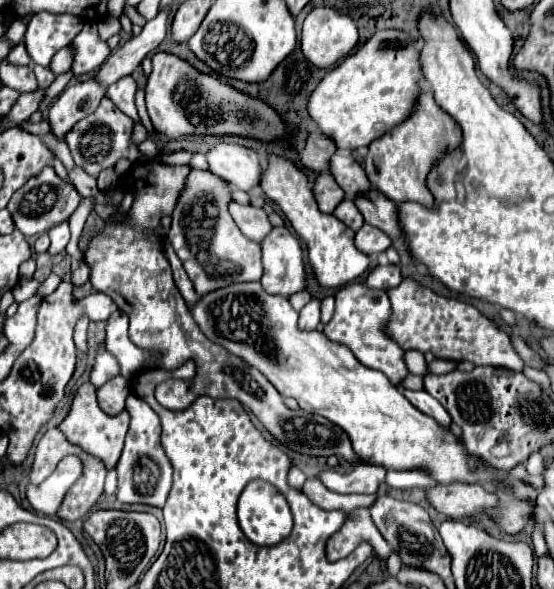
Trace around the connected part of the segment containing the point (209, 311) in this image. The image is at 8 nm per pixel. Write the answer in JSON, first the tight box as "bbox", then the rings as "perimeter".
{"bbox":[192,282,536,536],"perimeter":[[[246,282],[246,284],[234,284],[226,286],[222,290],[216,290],[214,294],[202,296],[198,306],[192,310],[192,316],[196,324],[200,326],[202,334],[210,338],[214,344],[224,346],[234,356],[242,358],[244,362],[258,368],[282,396],[296,398],[298,406],[306,412],[320,414],[328,418],[330,422],[338,424],[352,440],[354,452],[362,462],[382,466],[386,470],[424,470],[440,484],[450,482],[472,482],[490,486],[500,496],[498,504],[494,508],[488,508],[486,514],[498,524],[498,528],[504,534],[516,536],[524,530],[530,530],[530,524],[534,522],[534,510],[536,510],[536,490],[520,480],[510,476],[508,472],[498,472],[494,466],[480,460],[480,464],[474,464],[474,454],[470,454],[464,446],[464,442],[452,434],[452,430],[442,428],[434,418],[422,414],[416,410],[404,394],[378,370],[362,366],[346,346],[338,346],[336,342],[328,342],[328,338],[314,330],[314,332],[300,332],[298,330],[298,312],[290,306],[288,298],[282,298],[278,294],[266,294],[262,290],[260,282]]]}

